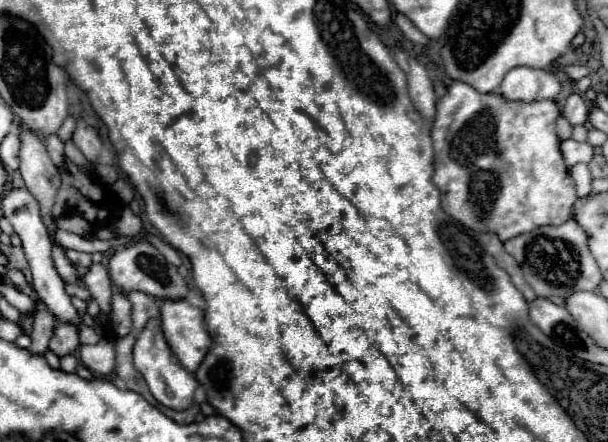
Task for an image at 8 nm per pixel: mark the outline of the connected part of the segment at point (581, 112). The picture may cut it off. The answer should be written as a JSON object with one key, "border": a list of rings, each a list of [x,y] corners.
{"border":[[[572,93],[566,99],[566,105],[564,105],[562,115],[570,121],[570,125],[584,125],[586,119],[588,119],[588,111],[590,111],[590,107],[584,103],[584,99],[580,95]]]}

